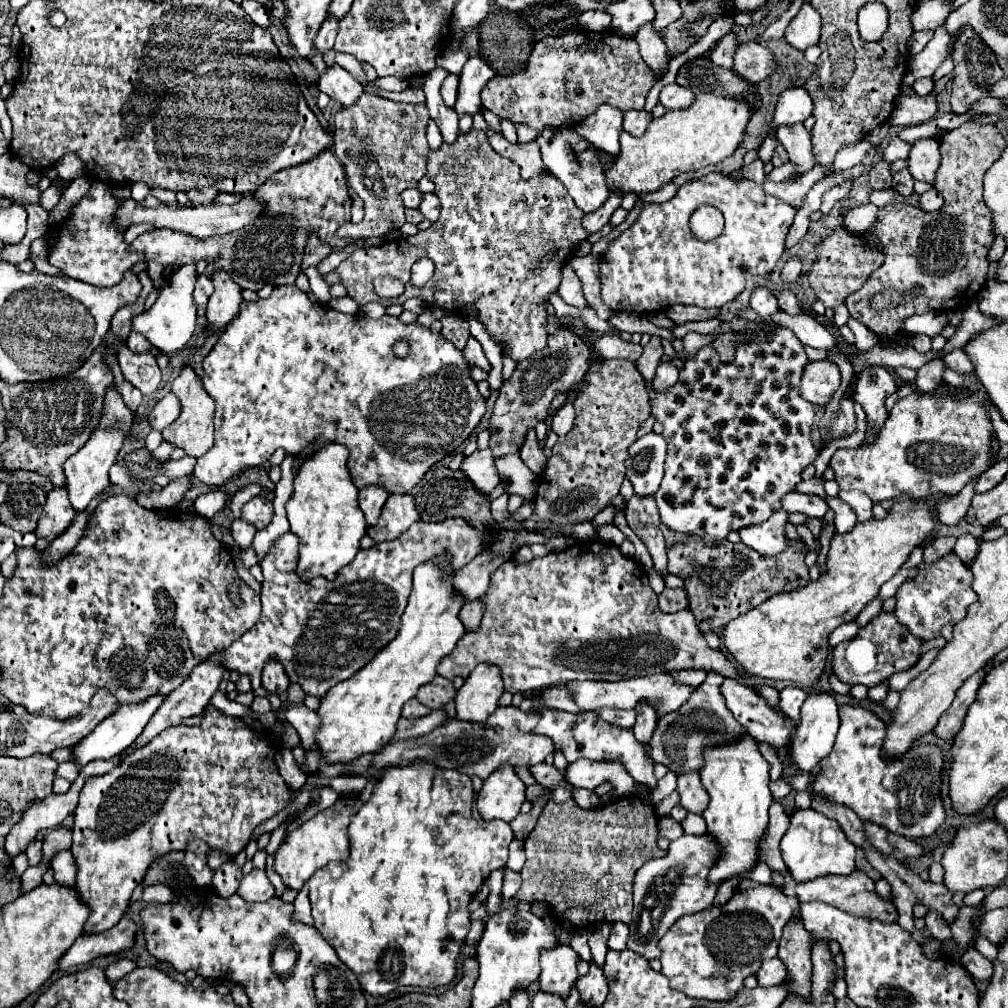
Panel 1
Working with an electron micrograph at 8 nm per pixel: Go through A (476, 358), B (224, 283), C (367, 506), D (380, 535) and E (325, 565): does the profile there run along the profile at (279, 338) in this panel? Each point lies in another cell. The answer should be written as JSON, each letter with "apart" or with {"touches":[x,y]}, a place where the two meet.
{"A":{"touches":[466,358]},"B":{"touches":[233,318]},"C":{"touches":[376,486]},"D":{"touches":[399,494]},"E":{"touches":[346,460]}}

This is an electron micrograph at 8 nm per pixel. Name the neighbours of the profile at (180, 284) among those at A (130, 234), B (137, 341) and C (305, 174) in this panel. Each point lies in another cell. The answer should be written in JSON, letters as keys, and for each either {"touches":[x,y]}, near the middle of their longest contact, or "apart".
{"A":"apart","B":{"touches":[144,336]},"C":{"touches":[186,264]}}

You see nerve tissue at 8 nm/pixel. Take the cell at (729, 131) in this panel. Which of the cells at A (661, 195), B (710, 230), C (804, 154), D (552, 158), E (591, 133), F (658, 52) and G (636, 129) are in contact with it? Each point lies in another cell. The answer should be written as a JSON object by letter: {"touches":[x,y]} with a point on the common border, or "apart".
{"A":{"touches":[656,189]},"B":"apart","C":"apart","D":{"touches":[604,180]},"E":{"touches":[619,143]},"F":"apart","G":{"touches":[638,136]}}

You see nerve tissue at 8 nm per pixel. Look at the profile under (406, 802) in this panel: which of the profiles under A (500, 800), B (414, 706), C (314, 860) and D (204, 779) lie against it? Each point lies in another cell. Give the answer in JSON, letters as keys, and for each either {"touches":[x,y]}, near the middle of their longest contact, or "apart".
{"A":{"touches":[494,820]},"B":"apart","C":{"touches":[348,833]},"D":"apart"}

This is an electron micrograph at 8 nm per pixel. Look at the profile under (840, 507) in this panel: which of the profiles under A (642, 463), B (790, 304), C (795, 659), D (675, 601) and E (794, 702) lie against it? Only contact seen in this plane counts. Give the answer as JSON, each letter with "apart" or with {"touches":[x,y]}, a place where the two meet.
{"A":"apart","B":"apart","C":{"touches":[847,531]},"D":"apart","E":"apart"}

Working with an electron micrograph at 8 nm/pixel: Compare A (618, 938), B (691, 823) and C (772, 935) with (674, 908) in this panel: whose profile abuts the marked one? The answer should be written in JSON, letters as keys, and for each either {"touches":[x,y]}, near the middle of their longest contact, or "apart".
{"A":{"touches":[627,937]},"B":{"touches":[694,835]},"C":{"touches":[673,923]}}

